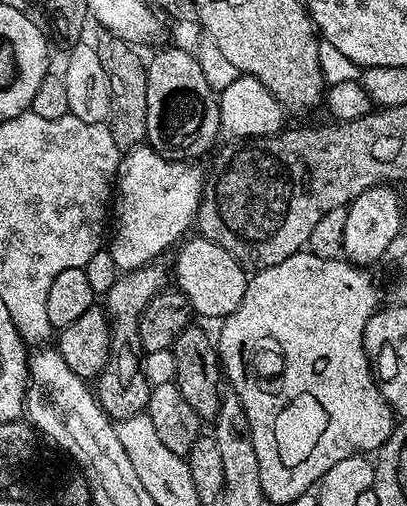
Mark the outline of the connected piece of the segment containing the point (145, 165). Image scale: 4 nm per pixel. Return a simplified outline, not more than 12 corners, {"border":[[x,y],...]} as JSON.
{"border":[[150,147],[120,160],[109,248],[150,265],[192,228],[204,170]]}

